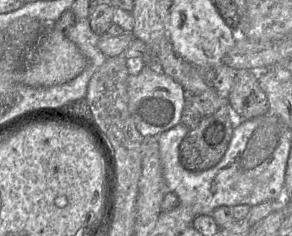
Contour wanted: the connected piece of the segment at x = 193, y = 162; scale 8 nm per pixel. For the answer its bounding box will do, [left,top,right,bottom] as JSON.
[180,109,233,172]

